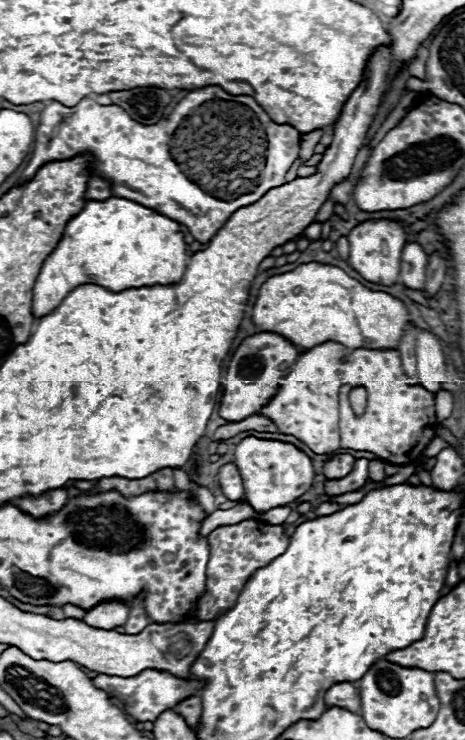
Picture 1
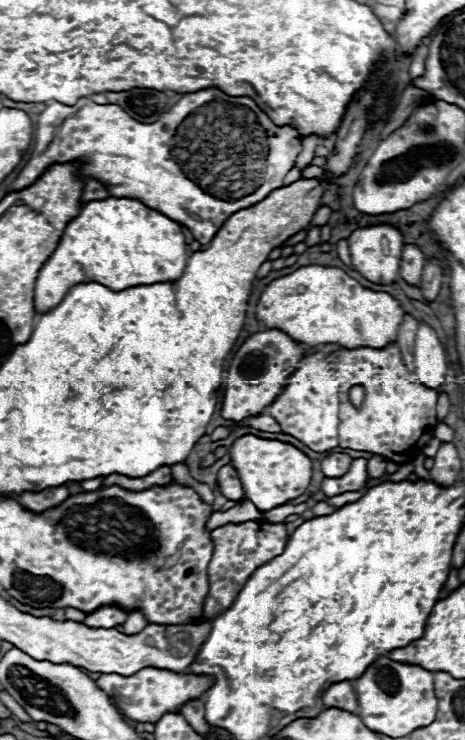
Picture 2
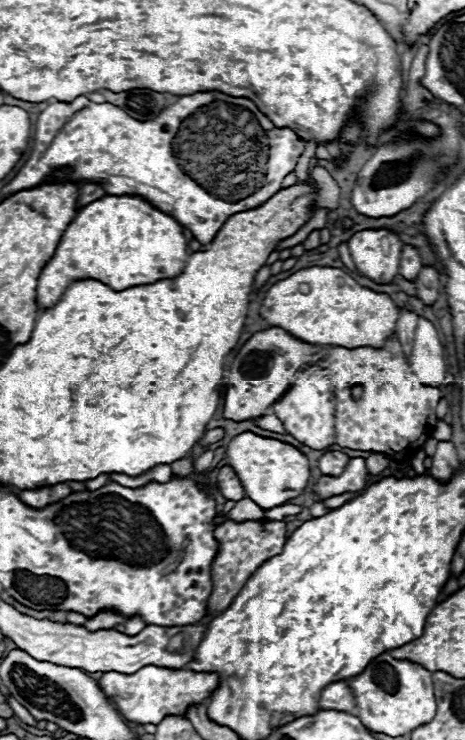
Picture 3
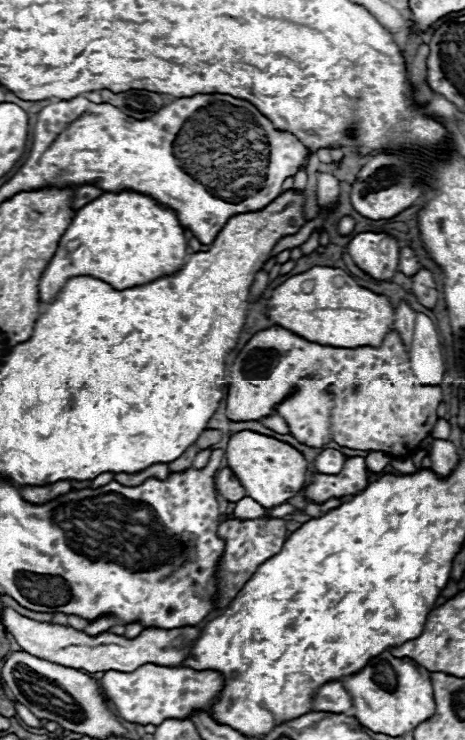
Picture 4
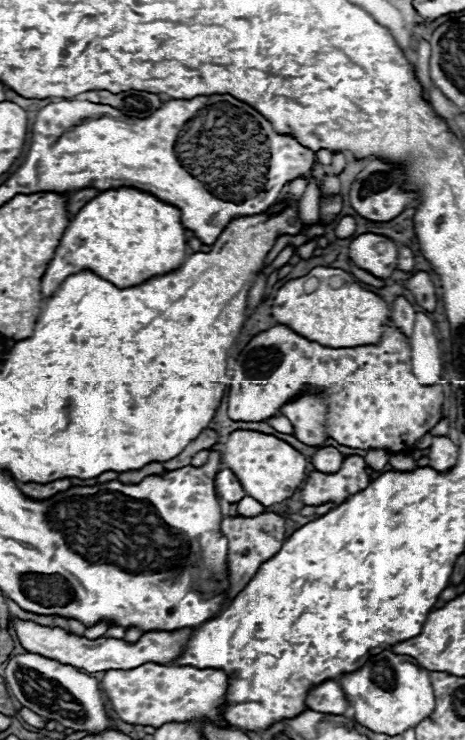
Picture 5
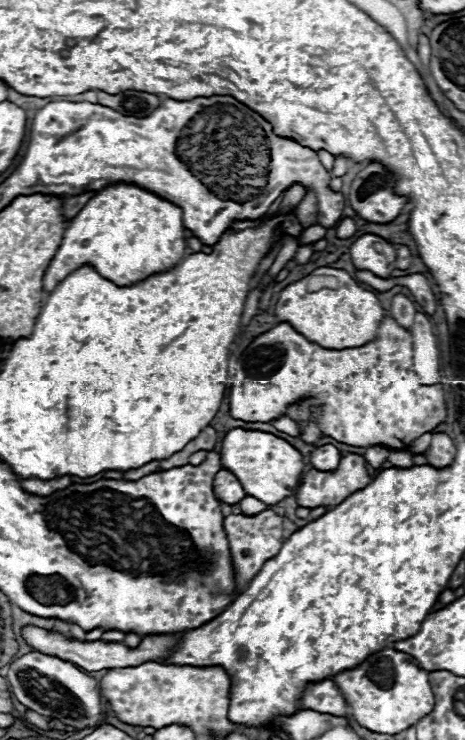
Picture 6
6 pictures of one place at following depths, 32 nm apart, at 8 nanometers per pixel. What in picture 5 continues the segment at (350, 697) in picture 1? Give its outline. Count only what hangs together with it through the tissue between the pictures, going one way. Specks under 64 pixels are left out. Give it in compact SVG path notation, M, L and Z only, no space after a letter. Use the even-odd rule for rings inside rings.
M326 680L326 682L310 688L310 692L306 696L306 706L310 710L324 712L324 714L336 714L336 716L346 714L350 708L342 688L334 680Z

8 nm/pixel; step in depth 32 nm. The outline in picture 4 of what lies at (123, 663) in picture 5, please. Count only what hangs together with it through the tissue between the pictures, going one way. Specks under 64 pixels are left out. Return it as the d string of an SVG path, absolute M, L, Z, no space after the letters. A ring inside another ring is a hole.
M8 606L4 608L4 626L6 626L6 632L14 636L14 640L20 644L24 652L50 660L50 662L58 662L62 666L86 670L86 672L108 672L108 670L132 672L144 664L180 666L200 632L198 626L184 626L184 628L174 628L174 630L148 628L148 630L142 630L142 634L134 640L126 640L124 636L114 636L108 632L98 634L98 636L86 636L84 632L78 632L74 628L64 628L58 624L44 624L30 618L22 618Z

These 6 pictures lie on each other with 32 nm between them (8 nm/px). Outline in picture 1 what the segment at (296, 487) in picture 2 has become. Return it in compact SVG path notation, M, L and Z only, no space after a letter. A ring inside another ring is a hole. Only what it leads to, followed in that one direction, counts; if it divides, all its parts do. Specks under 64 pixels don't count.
M254 436L240 440L234 448L234 464L242 476L244 498L258 514L294 502L312 486L314 480L312 460L296 446L278 440L260 440Z

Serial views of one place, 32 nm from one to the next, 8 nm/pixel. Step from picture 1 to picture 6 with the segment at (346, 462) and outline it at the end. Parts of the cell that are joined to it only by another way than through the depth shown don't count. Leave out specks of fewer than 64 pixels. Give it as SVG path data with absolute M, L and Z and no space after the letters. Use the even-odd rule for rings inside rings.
M324 444L324 446L316 446L314 452L310 454L310 464L316 468L316 470L336 470L338 468L338 462L340 462L342 454L336 446L332 444Z

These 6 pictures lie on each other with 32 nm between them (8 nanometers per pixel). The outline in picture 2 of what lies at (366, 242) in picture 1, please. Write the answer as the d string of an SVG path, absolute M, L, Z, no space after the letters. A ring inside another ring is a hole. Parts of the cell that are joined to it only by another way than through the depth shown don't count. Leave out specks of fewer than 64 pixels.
M368 226L348 238L352 266L376 284L392 284L398 278L402 234L392 226Z

